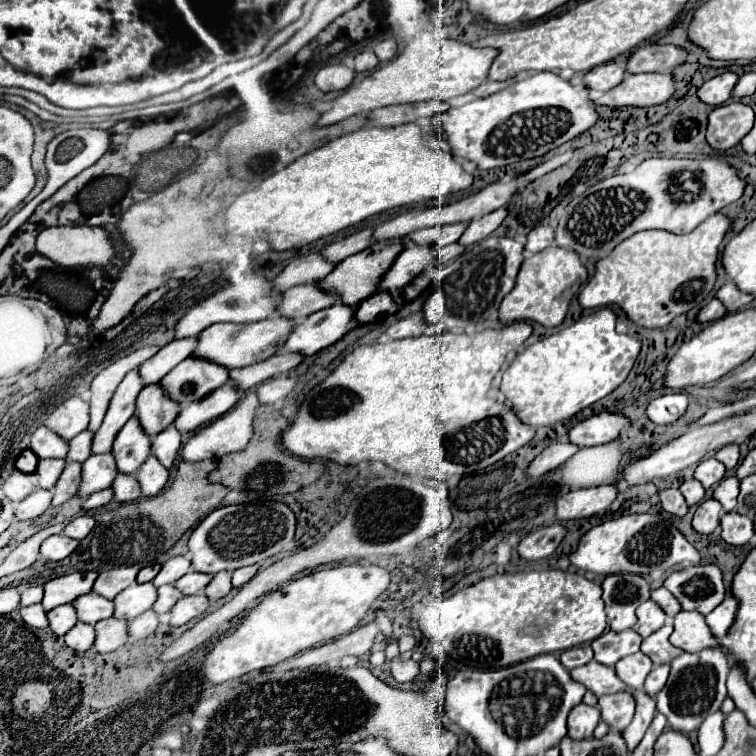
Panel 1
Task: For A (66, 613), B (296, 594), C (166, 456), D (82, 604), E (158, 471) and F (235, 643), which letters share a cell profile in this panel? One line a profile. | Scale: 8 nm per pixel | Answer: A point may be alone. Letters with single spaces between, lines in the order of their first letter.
A
B F
C
D
E

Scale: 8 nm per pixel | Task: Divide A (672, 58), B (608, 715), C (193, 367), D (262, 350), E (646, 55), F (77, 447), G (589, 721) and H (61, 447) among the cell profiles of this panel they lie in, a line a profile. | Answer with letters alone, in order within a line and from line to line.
A E
B
C
D
F
G
H

